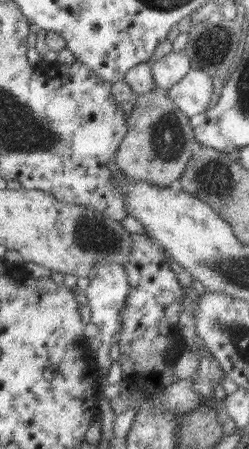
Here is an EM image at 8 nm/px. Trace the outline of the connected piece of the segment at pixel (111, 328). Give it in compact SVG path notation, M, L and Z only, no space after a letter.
M118 263L97 264L89 277L77 278L76 290L87 296L88 306L91 310L90 322L99 327L102 336L102 344L97 351L95 369L106 370L112 364L109 357L109 348L111 345L118 343L121 331L121 312L126 306L127 294L129 293L127 274L125 274L124 267Z

